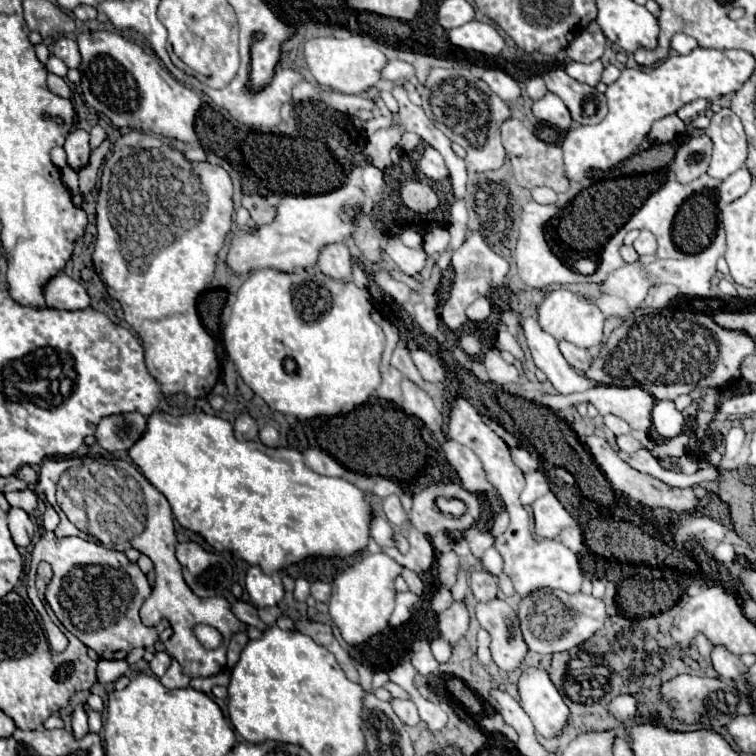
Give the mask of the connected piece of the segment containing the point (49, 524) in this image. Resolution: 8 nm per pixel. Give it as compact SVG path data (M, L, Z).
M48 506L46 512L44 512L44 516L42 516L42 526L44 526L46 530L56 530L58 524L60 524L58 512L56 512L52 506Z

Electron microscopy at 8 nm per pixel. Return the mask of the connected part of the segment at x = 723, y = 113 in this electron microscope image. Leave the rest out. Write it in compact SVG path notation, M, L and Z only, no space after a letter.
M722 108L712 116L708 128L696 128L692 134L706 134L714 142L708 174L716 180L724 180L730 172L746 168L748 144L742 122L730 108Z

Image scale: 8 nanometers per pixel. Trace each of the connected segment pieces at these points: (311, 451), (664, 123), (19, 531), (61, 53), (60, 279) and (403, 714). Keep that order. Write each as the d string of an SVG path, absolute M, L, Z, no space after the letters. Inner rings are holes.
M308 448L304 450L304 462L308 468L322 476L342 476L344 466L340 466L332 456L328 456L324 450L318 448Z
M670 114L652 124L648 138L652 142L672 142L676 136L680 136L684 132L686 132L686 122L680 120L676 114Z
M12 508L8 512L8 528L12 532L14 544L20 548L28 548L34 536L34 524L30 516L22 508Z
M60 38L54 44L54 56L60 58L68 68L78 68L80 64L80 52L78 52L78 44L72 38Z
M64 272L54 276L46 284L44 296L48 308L56 310L86 310L90 306L90 296L86 294L86 290Z
M392 698L392 700L390 700L390 706L394 708L394 712L398 714L398 718L400 718L404 724L414 726L414 724L420 722L416 704L414 704L412 700L398 700L398 698Z

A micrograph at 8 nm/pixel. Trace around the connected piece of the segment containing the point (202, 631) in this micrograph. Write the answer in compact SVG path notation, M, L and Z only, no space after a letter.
M208 624L197 625L194 628L194 634L206 650L214 650L222 644L222 634Z

